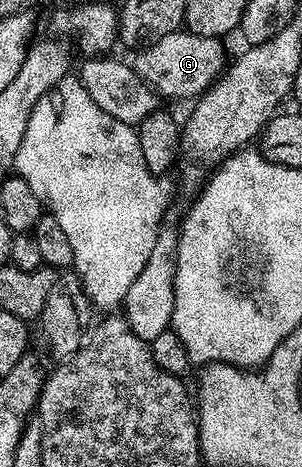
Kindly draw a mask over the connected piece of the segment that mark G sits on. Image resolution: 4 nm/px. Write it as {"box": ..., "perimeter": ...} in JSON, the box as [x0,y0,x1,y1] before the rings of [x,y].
{"box":[131,31,227,99],"perimeter":[[[178,31],[175,33],[168,33],[167,35],[163,35],[163,39],[159,39],[158,41],[154,41],[152,45],[144,46],[140,50],[141,53],[137,58],[131,61],[133,70],[142,77],[145,82],[148,83],[150,89],[156,91],[162,98],[165,97],[190,97],[190,99],[196,99],[201,96],[202,93],[205,92],[206,89],[209,88],[210,85],[213,84],[214,81],[217,80],[218,77],[221,76],[223,70],[227,65],[227,57],[225,61],[225,44],[226,42],[219,37],[208,37],[207,35],[195,35],[194,33],[188,31]]]}

